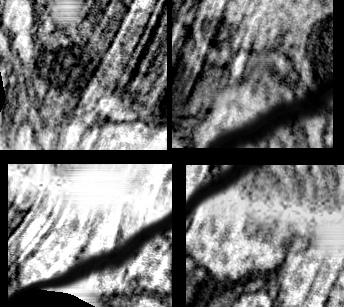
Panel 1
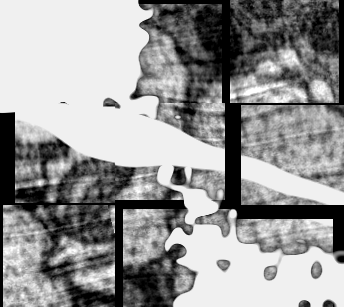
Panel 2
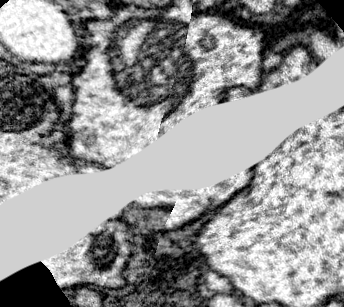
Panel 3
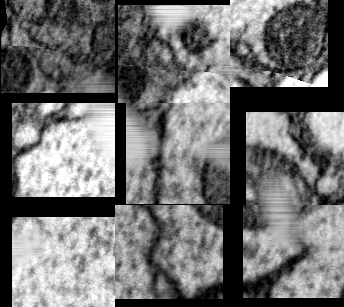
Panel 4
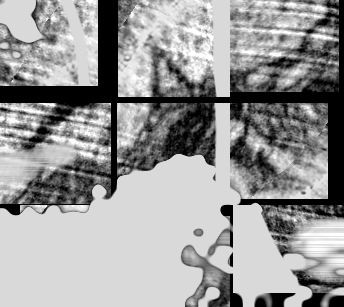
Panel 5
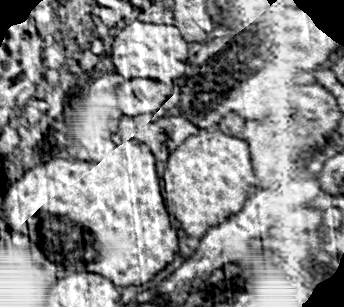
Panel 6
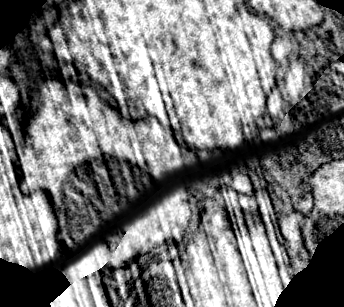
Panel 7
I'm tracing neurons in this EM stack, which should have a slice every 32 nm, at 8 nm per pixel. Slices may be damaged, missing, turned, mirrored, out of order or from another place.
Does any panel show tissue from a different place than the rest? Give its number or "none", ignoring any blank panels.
6

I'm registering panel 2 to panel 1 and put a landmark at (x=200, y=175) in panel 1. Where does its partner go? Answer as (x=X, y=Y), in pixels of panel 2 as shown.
(x=205, y=106)

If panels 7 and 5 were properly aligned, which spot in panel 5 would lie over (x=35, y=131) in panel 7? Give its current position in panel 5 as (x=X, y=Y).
(x=80, y=112)

